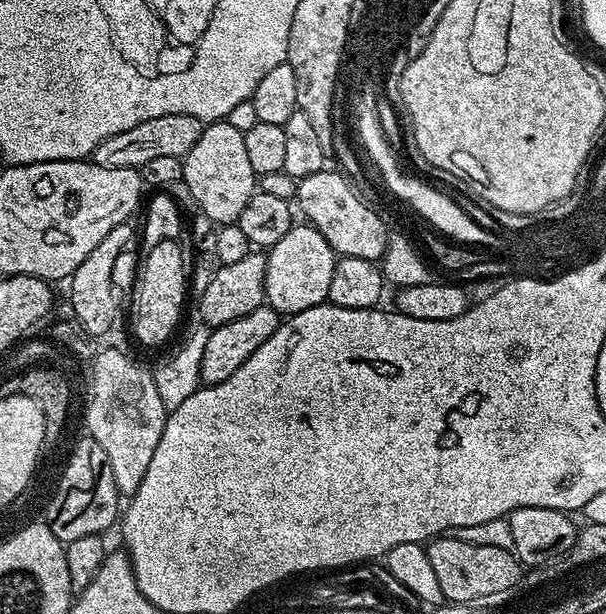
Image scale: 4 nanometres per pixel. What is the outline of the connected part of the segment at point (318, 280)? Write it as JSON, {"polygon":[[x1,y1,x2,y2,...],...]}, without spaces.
{"polygon":[[298,222,266,252,266,277,264,290,266,303,274,308,278,315,285,318,294,316,300,310,308,310,317,304,325,304,330,299,328,286,332,286,332,270,336,253,332,246,309,223]]}

